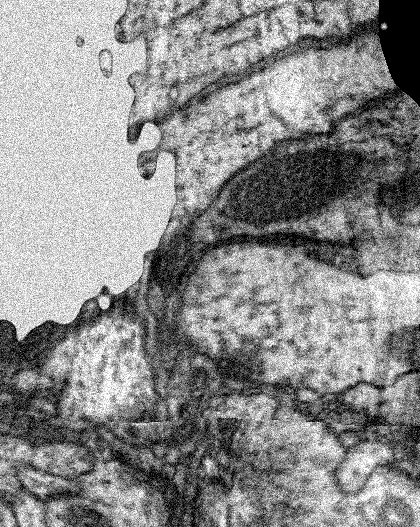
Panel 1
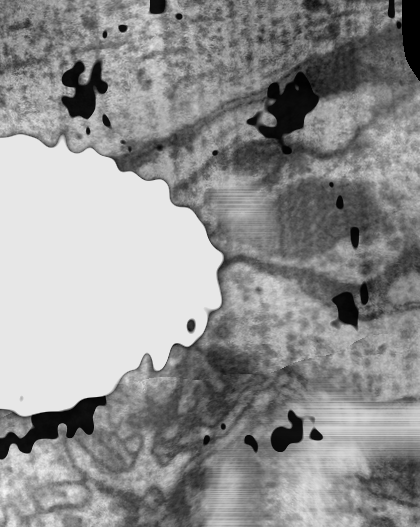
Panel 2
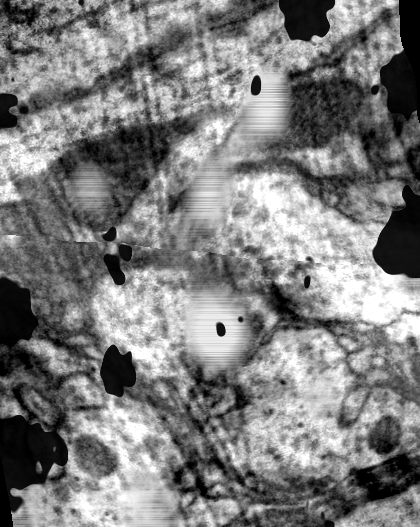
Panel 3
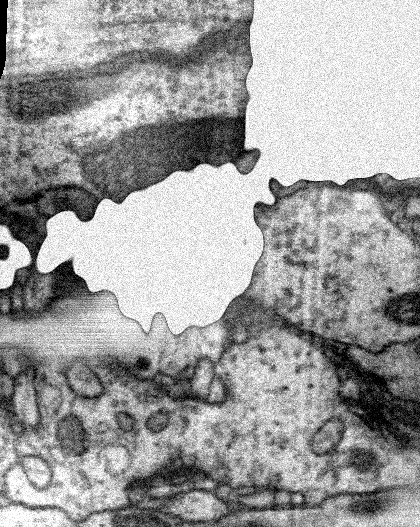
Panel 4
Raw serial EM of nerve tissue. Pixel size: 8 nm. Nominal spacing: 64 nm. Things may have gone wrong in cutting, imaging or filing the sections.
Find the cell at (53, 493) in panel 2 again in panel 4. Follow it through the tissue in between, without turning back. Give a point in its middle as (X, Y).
(12, 359)

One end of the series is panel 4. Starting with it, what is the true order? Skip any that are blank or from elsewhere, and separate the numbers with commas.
4, 3, 1, 2

